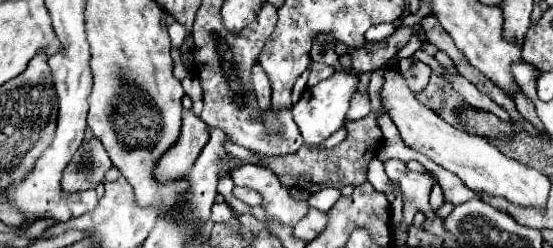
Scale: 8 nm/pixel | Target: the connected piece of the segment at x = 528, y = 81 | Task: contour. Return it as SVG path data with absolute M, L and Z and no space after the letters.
M513 64L513 76L515 80L521 84L525 96L533 98L535 100L535 78L537 78L537 72L531 64Z

